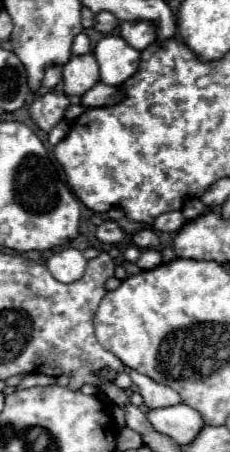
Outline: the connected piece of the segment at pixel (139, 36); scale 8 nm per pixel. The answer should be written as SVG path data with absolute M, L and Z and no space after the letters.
M125 21L121 23L121 37L133 45L137 51L143 51L147 45L151 45L157 39L155 25L149 21Z

